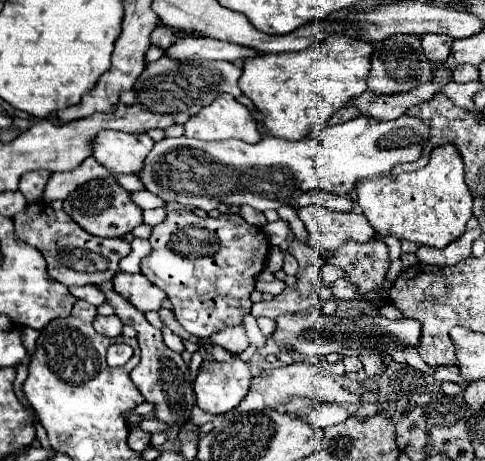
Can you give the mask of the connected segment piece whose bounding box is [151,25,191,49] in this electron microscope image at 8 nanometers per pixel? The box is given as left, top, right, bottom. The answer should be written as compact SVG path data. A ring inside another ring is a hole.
M159 25L159 29L153 31L153 39L151 39L151 43L157 45L157 47L161 47L161 49L167 49L167 47L173 43L175 37L183 37L183 35L191 35L191 33L179 33L179 31L171 31L171 29Z

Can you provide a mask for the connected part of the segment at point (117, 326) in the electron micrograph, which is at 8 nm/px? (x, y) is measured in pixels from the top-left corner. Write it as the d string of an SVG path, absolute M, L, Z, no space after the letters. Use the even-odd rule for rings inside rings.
M97 315L93 327L95 327L95 331L99 331L105 337L119 337L121 329L123 329L123 321L117 315L111 315L111 317Z

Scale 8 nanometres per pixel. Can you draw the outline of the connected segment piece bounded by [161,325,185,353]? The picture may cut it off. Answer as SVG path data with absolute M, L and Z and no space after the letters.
M161 327L161 333L163 333L163 339L165 339L165 343L173 349L173 351L177 351L177 353L181 353L185 347L183 347L183 341L169 329L169 327Z

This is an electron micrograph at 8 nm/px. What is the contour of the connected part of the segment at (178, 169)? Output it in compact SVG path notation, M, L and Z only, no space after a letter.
M357 117L351 121L345 121L335 127L325 127L321 131L313 131L305 135L299 141L287 141L279 137L267 137L261 139L259 143L245 143L239 139L231 141L199 141L199 139L189 139L189 137L179 137L179 139L161 139L153 145L149 155L145 157L143 169L137 173L139 181L145 185L145 189L157 197L161 197L165 203L177 203L183 209L217 209L217 203L229 205L229 207L243 207L249 205L257 211L267 211L267 209L279 209L283 205L289 205L289 195L291 195L291 205L295 205L297 197L305 191L313 189L323 189L335 195L345 195L351 197L351 191L357 181L389 173L393 165L399 163L409 163L419 159L421 147L427 141L429 131L423 125L423 121L415 117L399 117L387 123L375 123L375 119L367 117Z

